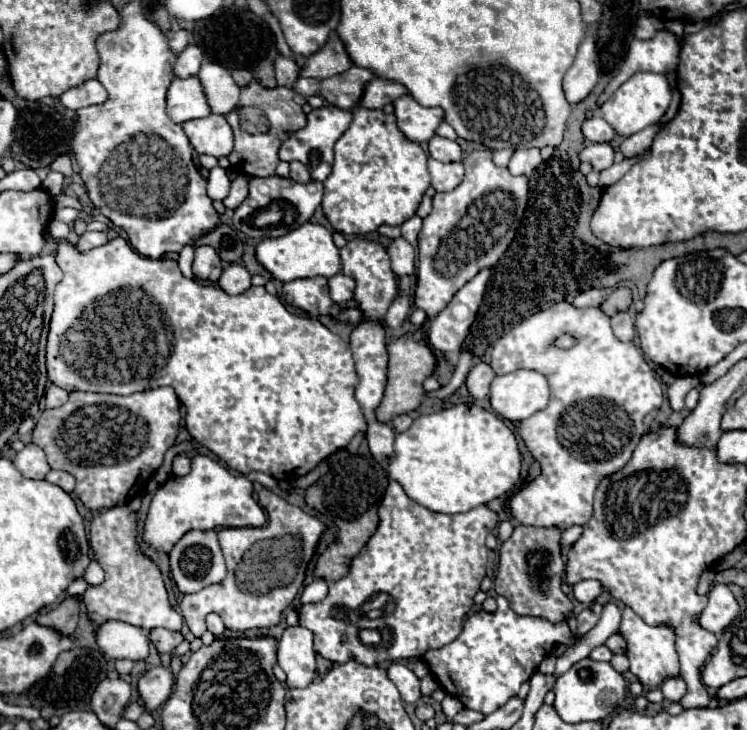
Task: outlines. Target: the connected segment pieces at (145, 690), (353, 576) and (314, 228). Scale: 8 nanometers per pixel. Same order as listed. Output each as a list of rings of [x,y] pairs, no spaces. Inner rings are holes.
[[[154,666],[140,678],[138,692],[140,692],[140,698],[144,700],[146,708],[156,710],[160,704],[164,704],[168,700],[168,696],[172,694],[172,686],[174,686],[174,676],[172,676],[170,668]]]
[[[390,480],[378,514],[380,526],[352,560],[350,574],[332,582],[322,602],[304,604],[298,610],[300,624],[314,634],[314,650],[330,662],[356,660],[378,666],[386,660],[420,658],[426,650],[452,642],[486,576],[484,540],[498,524],[496,512],[488,506],[454,516],[432,512],[410,500],[400,484]],[[360,630],[376,630],[382,640],[362,642]]]
[[[306,222],[280,238],[262,240],[256,246],[254,256],[280,282],[290,282],[298,278],[314,278],[314,276],[330,278],[338,274],[342,268],[338,248],[332,242],[332,234],[324,226],[314,224],[314,222]]]

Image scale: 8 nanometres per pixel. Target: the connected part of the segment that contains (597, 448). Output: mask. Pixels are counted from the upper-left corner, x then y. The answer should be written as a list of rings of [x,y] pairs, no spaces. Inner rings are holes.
[[[565,300],[553,303],[550,308],[536,312],[516,324],[496,340],[492,350],[492,370],[496,374],[510,374],[514,370],[526,368],[536,370],[546,376],[550,384],[550,402],[544,410],[532,414],[518,424],[520,438],[524,440],[530,454],[540,462],[542,472],[538,478],[528,482],[518,490],[508,508],[514,520],[522,526],[540,528],[560,528],[584,526],[592,516],[592,502],[598,482],[604,476],[620,470],[632,456],[638,440],[642,438],[644,418],[648,412],[658,410],[662,404],[662,382],[654,368],[644,360],[642,350],[632,342],[620,342],[610,328],[610,318],[600,308],[574,308]],[[560,334],[574,336],[576,344],[568,350],[554,346],[554,338]]]

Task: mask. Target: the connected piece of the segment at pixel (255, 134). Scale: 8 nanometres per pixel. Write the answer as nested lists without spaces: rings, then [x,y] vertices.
[[[252,80],[248,86],[242,88],[242,96],[244,98],[240,98],[240,106],[226,116],[226,120],[232,126],[234,140],[236,140],[234,150],[228,158],[236,170],[240,170],[248,176],[258,176],[258,178],[274,176],[274,170],[280,162],[278,160],[280,144],[290,136],[290,132],[296,132],[306,126],[306,114],[292,100],[294,90],[290,90],[290,88],[278,86],[278,88],[270,90],[270,88],[264,88],[262,84],[258,84],[256,80]]]

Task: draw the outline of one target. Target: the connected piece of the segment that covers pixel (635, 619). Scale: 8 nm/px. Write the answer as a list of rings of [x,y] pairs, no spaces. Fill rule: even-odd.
[[[632,608],[622,610],[622,624],[620,624],[620,636],[626,640],[628,650],[626,656],[630,660],[630,672],[646,686],[646,688],[658,688],[666,678],[674,678],[680,674],[678,666],[678,654],[674,646],[674,632],[666,626],[648,626],[640,616],[634,614]]]

